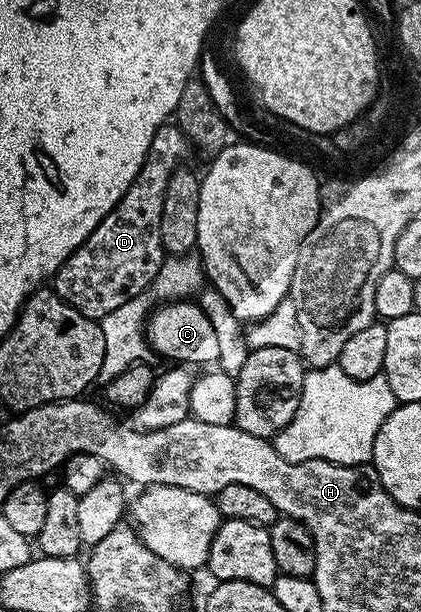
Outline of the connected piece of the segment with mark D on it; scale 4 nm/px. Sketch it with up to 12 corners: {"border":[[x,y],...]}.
{"border":[[160,126],[139,176],[51,279],[94,320],[166,260],[167,180],[191,154]]}

